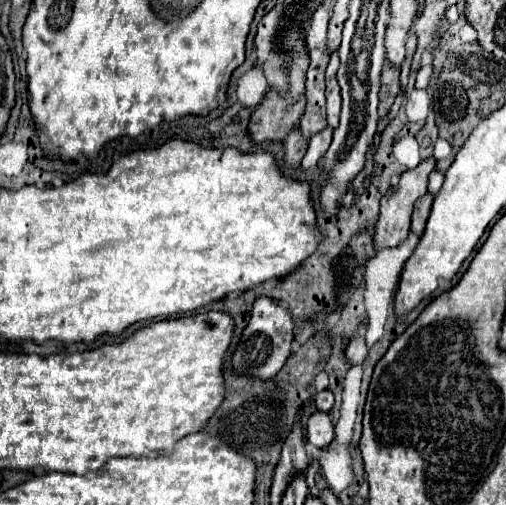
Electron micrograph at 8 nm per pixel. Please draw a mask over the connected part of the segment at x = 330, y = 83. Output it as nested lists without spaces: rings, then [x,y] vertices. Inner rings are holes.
[[[333,52],[327,66],[327,122],[333,128],[339,124],[339,110],[341,110],[341,90],[335,78],[337,64],[339,64],[337,52]]]

